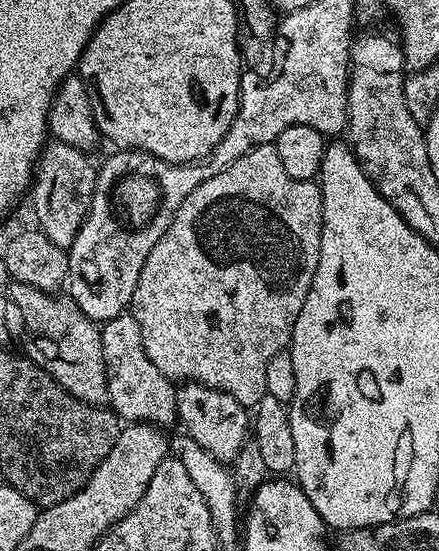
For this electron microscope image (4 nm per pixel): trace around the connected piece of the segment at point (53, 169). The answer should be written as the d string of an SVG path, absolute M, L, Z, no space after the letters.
M51 140L38 155L38 163L32 178L34 193L34 217L41 229L56 247L69 250L90 210L96 191L98 169L81 149L73 149L64 143Z

